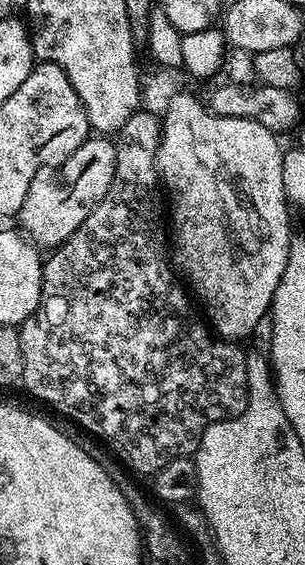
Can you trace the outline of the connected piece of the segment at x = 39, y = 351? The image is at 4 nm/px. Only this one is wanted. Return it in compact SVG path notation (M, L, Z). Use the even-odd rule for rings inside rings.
M147 109L136 111L130 117L130 121L126 121L126 125L122 125L122 129L114 139L116 144L114 181L110 185L106 197L102 197L102 201L92 210L90 217L86 217L86 221L82 221L82 225L78 225L76 232L62 246L49 254L52 256L47 256L44 259L44 284L42 285L40 307L18 328L22 341L22 357L24 358L22 387L25 387L34 398L60 407L62 414L69 415L78 426L85 427L88 433L95 436L97 440L107 444L113 456L123 466L125 463L129 467L129 469L127 468L129 472L137 471L138 474L148 475L148 477L155 476L156 472L162 470L170 461L191 456L200 443L202 433L210 424L238 417L248 404L245 348L213 334L209 324L198 314L189 292L183 286L180 288L172 284L174 268L168 256L170 239L166 234L166 207L163 202L160 202L161 204L152 203L152 198L156 195L156 187L158 191L161 186L160 176L156 173L156 150L160 144L161 126L161 120L157 116L155 119Z

